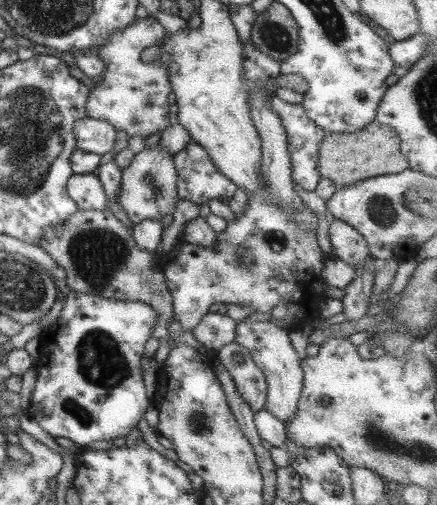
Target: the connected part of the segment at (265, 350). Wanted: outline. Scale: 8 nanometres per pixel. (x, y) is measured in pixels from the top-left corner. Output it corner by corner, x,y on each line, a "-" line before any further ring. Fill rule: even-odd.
237,323
234,341
250,352
252,361
262,371
267,383
264,410
278,421
290,421
297,412
298,398
303,386
303,371
294,348
288,339
288,331
270,323

